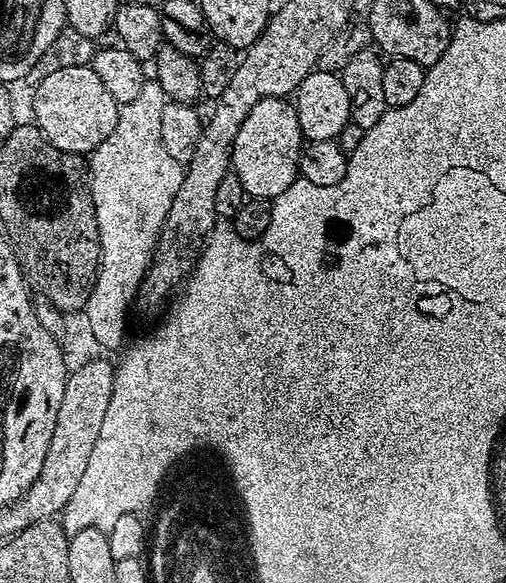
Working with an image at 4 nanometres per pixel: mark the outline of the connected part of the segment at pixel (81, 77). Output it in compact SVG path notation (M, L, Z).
M90 65L64 67L32 89L33 116L41 132L64 152L91 154L115 130L117 104Z

